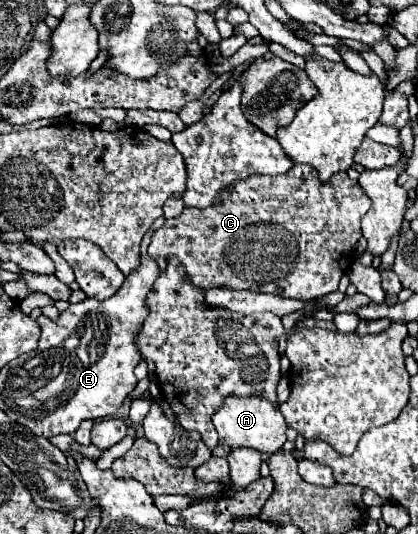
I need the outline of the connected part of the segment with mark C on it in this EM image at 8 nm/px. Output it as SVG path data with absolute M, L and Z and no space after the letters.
M293 165L281 175L251 175L241 179L215 207L183 209L179 217L167 219L165 225L153 233L149 255L153 259L161 255L169 259L175 255L179 263L183 263L189 281L203 291L227 287L311 301L337 291L339 279L353 261L353 247L361 239L361 217L369 207L371 199L367 199L363 189L351 181L347 173L333 175L331 181L319 183L313 167Z

